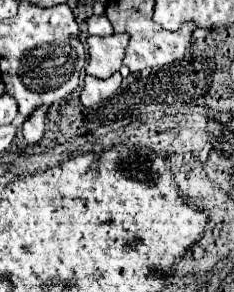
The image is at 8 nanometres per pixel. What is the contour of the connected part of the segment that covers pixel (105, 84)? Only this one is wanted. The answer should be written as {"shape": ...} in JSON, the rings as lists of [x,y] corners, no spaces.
{"shape":[[[115,72],[111,78],[107,80],[97,80],[91,76],[85,76],[85,86],[81,90],[81,102],[83,106],[93,106],[99,104],[101,100],[109,98],[121,84],[121,74]]]}

